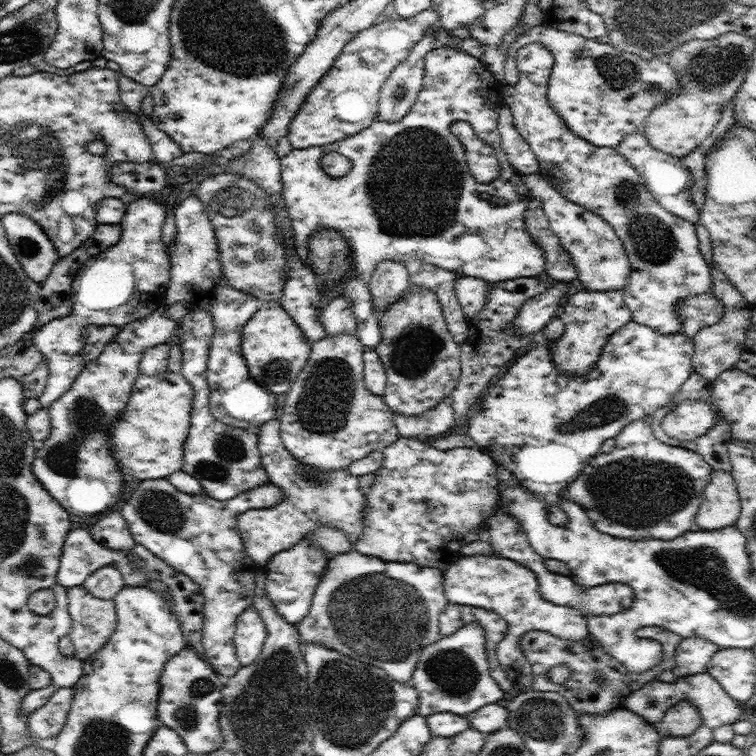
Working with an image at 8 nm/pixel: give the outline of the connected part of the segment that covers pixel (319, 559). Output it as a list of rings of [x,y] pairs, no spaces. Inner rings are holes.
[[[302,537],[296,546],[277,552],[276,556],[267,562],[266,594],[274,604],[276,612],[280,612],[280,616],[290,624],[299,624],[308,614],[329,557],[324,549],[312,543],[312,539]]]

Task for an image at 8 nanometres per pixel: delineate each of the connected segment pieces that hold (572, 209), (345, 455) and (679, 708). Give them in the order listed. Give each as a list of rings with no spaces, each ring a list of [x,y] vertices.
[[[542,174],[524,175],[531,197],[538,197],[543,211],[550,223],[550,229],[558,236],[562,246],[568,251],[572,263],[578,271],[578,279],[585,290],[612,291],[624,290],[628,286],[630,261],[622,241],[615,234],[612,226],[600,215],[590,212],[587,208],[574,204],[556,190],[551,181]]]
[[[356,333],[325,334],[310,346],[307,365],[291,384],[280,416],[280,437],[284,447],[302,464],[321,470],[346,470],[352,462],[362,460],[376,451],[383,451],[399,440],[394,424],[394,411],[381,396],[372,394],[364,382],[364,351]]]
[[[686,699],[678,701],[654,726],[662,736],[690,736],[702,724],[698,708]]]

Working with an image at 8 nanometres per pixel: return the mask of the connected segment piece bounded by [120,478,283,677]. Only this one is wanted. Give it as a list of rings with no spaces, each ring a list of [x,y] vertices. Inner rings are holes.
[[[162,478],[144,480],[133,491],[120,510],[133,539],[200,586],[205,598],[204,658],[219,675],[234,676],[241,667],[234,644],[237,618],[252,605],[255,573],[260,570],[244,548],[237,525],[238,516],[256,509],[272,510],[281,504],[282,490],[269,481],[235,498],[215,500],[205,493],[194,496],[179,492],[167,478]]]

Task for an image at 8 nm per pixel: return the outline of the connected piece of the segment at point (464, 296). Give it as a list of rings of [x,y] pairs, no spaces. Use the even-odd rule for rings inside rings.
[[[458,274],[455,291],[465,318],[472,318],[484,310],[490,296],[490,283],[478,277]]]

